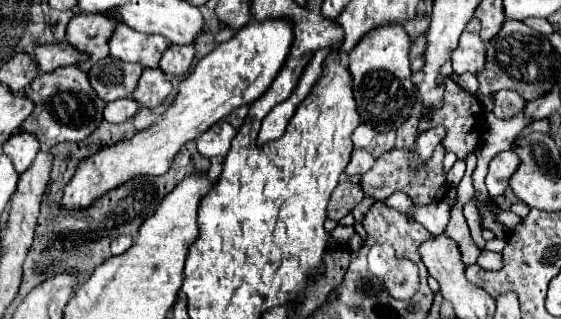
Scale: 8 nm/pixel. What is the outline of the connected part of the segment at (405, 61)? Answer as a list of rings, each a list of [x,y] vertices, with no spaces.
[[[387,23],[375,27],[361,37],[351,49],[349,71],[353,75],[353,93],[363,123],[377,127],[381,133],[395,127],[395,123],[407,119],[415,107],[415,87],[411,83],[411,61],[409,61],[411,39],[403,25]]]

